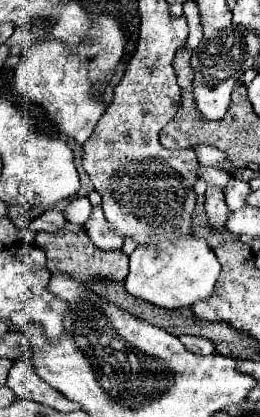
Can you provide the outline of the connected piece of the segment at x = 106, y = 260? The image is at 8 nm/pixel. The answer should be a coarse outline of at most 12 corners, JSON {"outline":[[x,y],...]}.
{"outline":[[84,226],[38,232],[50,272],[124,280],[124,250],[106,252],[88,240]]}

